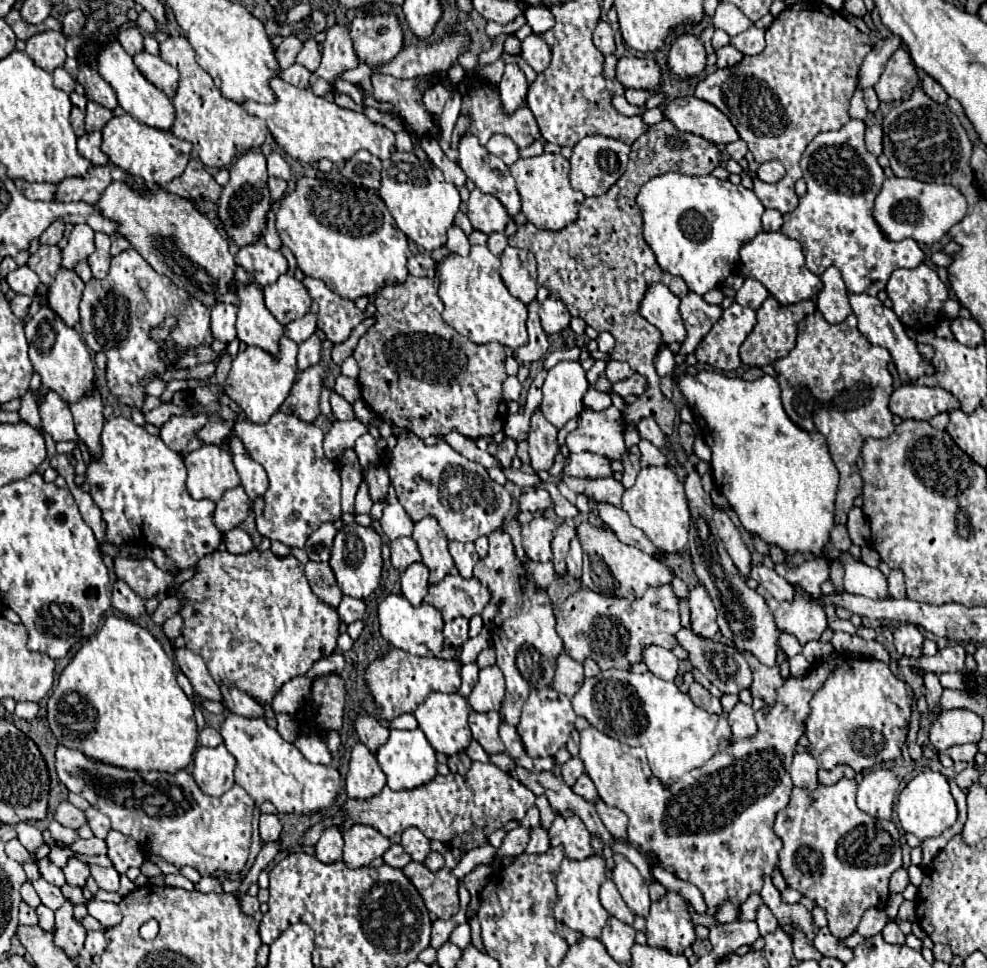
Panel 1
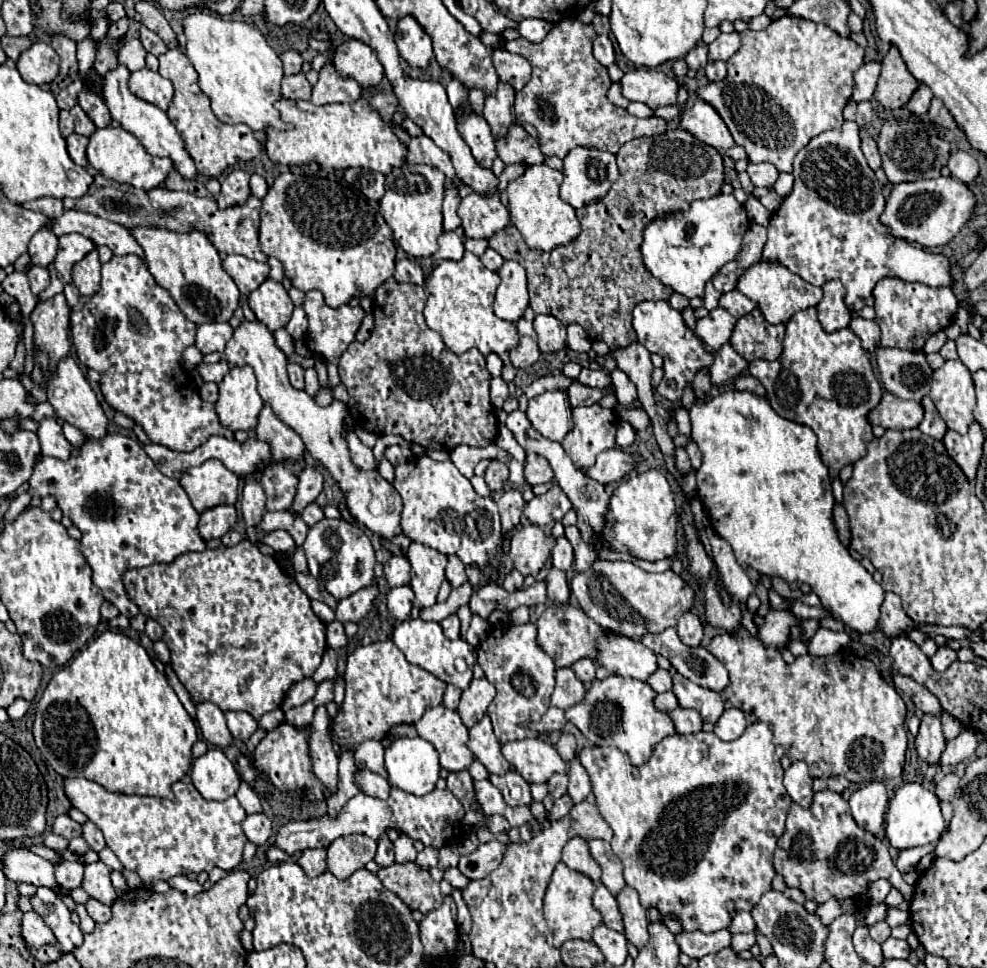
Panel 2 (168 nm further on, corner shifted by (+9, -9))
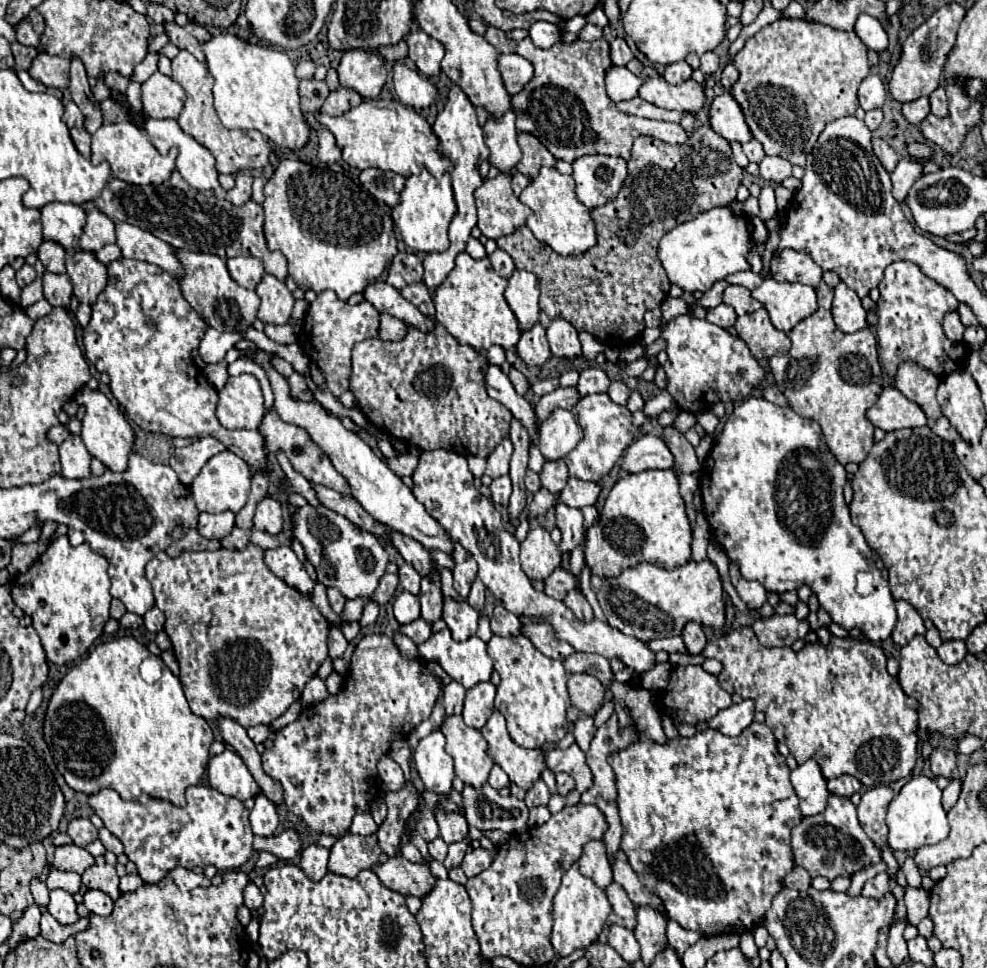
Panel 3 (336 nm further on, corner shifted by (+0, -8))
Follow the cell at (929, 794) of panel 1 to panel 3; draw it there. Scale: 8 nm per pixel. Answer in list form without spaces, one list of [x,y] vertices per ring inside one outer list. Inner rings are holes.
[[[914,776],[912,780],[908,780],[888,806],[888,814],[886,814],[888,846],[892,850],[918,850],[920,846],[936,844],[944,840],[948,836],[950,826],[940,798],[942,798],[942,790],[936,786],[932,778]]]

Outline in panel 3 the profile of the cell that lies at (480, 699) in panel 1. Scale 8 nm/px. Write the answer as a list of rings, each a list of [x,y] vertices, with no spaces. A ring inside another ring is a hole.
[[[478,682],[474,688],[466,690],[462,718],[466,726],[480,730],[494,710],[496,686],[492,682]]]

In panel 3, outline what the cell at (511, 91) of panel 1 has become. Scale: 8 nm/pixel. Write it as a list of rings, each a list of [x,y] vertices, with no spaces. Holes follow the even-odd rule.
[[[508,110],[508,114],[504,114],[504,118],[500,122],[488,118],[484,130],[484,142],[490,150],[490,158],[488,162],[492,166],[496,166],[502,174],[512,176],[512,170],[516,168],[516,164],[522,158],[520,146],[516,142],[516,114],[512,110]]]

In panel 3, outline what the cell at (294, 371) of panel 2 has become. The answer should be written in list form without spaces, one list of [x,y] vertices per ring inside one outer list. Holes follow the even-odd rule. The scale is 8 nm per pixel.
[[[294,372],[294,374],[288,378],[288,386],[290,386],[290,396],[292,396],[294,400],[302,400],[302,402],[312,402],[312,400],[314,400],[314,398],[312,398],[312,392],[308,390],[304,378],[302,378],[298,372]]]

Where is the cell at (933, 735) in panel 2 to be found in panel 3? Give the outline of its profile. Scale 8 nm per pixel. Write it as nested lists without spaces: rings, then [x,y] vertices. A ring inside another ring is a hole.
[[[936,748],[930,756],[930,768],[932,768],[934,776],[950,778],[952,770],[956,768],[956,754],[946,748]]]

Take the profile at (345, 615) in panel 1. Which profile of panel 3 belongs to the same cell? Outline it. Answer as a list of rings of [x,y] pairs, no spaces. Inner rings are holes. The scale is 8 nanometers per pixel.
[[[384,574],[384,578],[380,580],[380,584],[376,588],[376,594],[372,594],[372,600],[378,602],[380,606],[384,606],[394,596],[396,586],[398,586],[398,574]]]

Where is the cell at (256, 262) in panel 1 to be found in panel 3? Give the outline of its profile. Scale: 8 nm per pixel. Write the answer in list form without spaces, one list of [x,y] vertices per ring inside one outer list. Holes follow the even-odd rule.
[[[236,256],[236,258],[228,258],[226,260],[226,268],[230,272],[230,276],[244,288],[254,290],[256,284],[260,282],[260,278],[264,276],[264,268],[262,262],[258,258],[252,256]]]

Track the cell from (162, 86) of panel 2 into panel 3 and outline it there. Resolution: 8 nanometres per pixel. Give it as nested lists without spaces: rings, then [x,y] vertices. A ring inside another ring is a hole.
[[[156,72],[142,84],[142,104],[150,118],[178,118],[186,92],[172,78]]]

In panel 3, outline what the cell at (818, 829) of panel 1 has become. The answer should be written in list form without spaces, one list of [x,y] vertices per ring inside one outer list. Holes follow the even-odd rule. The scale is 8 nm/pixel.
[[[836,794],[828,798],[828,806],[822,814],[802,818],[792,830],[792,852],[796,864],[806,868],[812,878],[826,876],[828,880],[834,880],[836,876],[852,876],[860,868],[882,860],[880,850],[872,844],[856,818],[856,806],[848,798]]]

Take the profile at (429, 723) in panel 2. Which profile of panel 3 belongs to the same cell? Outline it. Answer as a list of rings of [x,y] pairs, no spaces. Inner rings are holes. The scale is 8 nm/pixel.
[[[462,716],[446,718],[442,724],[448,754],[454,758],[456,776],[474,788],[486,784],[494,760],[488,754],[488,742],[476,730],[464,724]]]

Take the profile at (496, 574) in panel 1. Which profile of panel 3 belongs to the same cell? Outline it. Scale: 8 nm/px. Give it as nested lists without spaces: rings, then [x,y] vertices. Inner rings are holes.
[[[522,634],[514,638],[493,635],[487,643],[487,653],[494,660],[494,670],[500,674],[496,710],[504,714],[510,738],[524,748],[540,748],[546,742],[560,742],[570,724],[566,718],[566,710],[570,706],[566,688],[568,676],[562,660],[544,656]]]

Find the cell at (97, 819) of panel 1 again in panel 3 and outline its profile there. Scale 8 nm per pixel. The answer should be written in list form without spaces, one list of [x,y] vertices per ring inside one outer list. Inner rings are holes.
[[[102,828],[100,830],[100,840],[102,840],[102,844],[106,846],[106,850],[110,850],[110,852],[114,852],[116,856],[118,854],[122,854],[124,852],[124,846],[122,846],[122,842],[108,830],[108,828]]]

